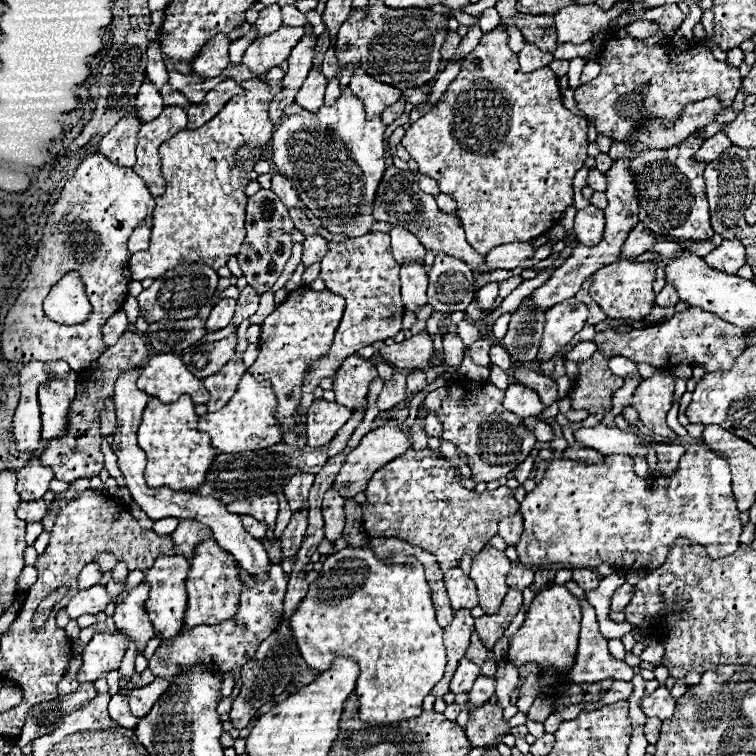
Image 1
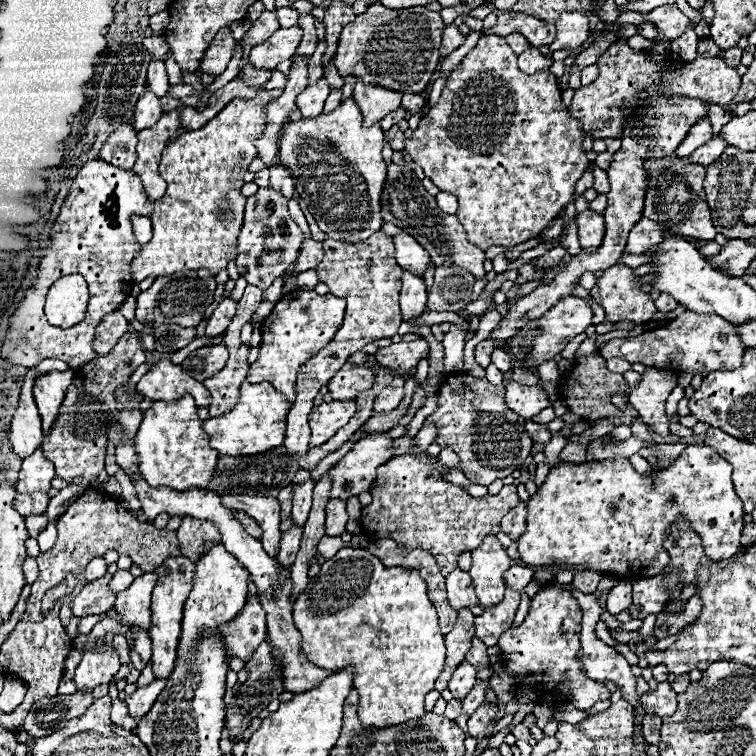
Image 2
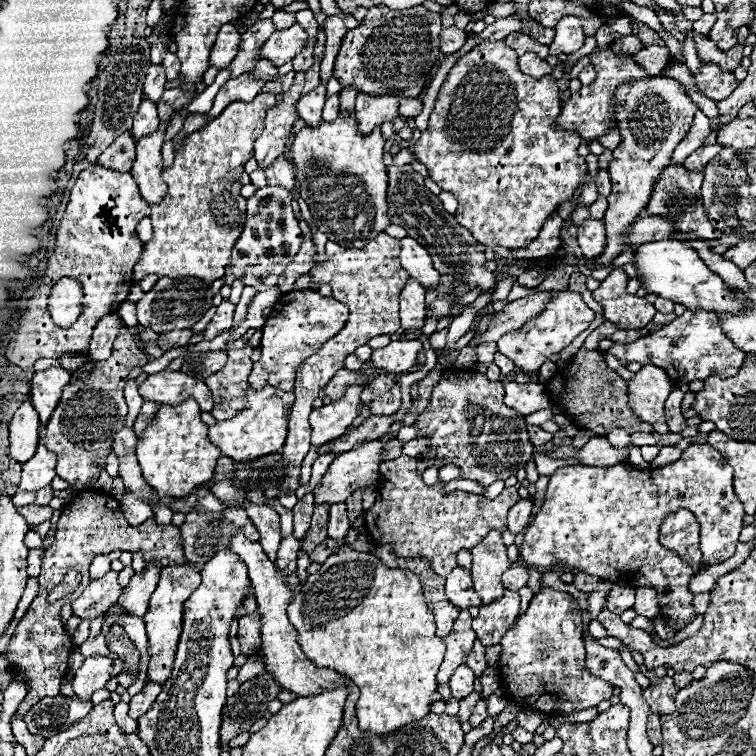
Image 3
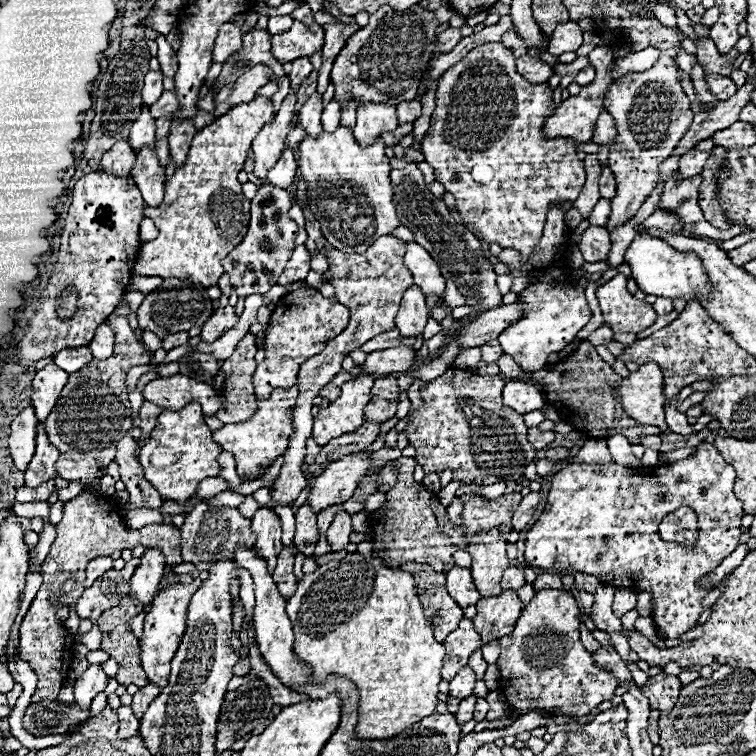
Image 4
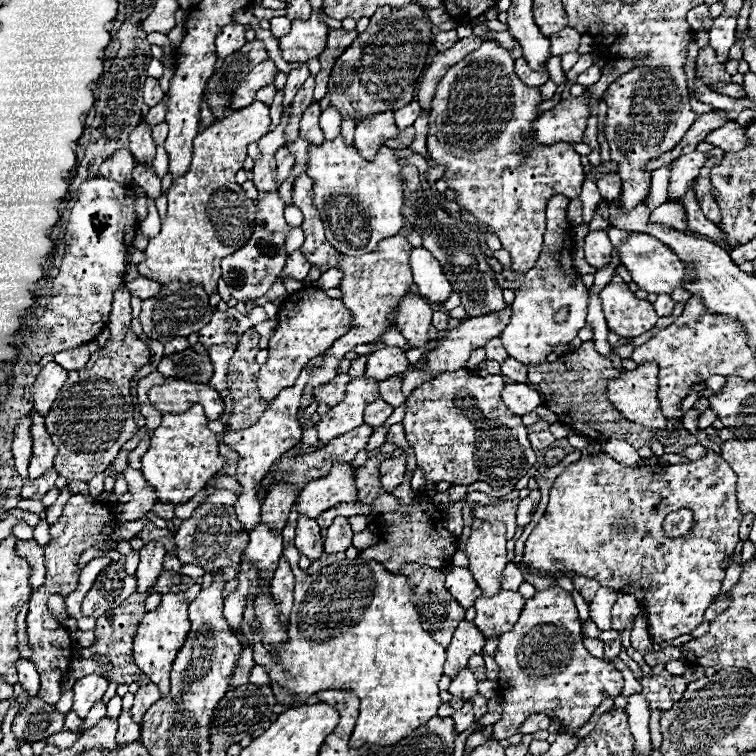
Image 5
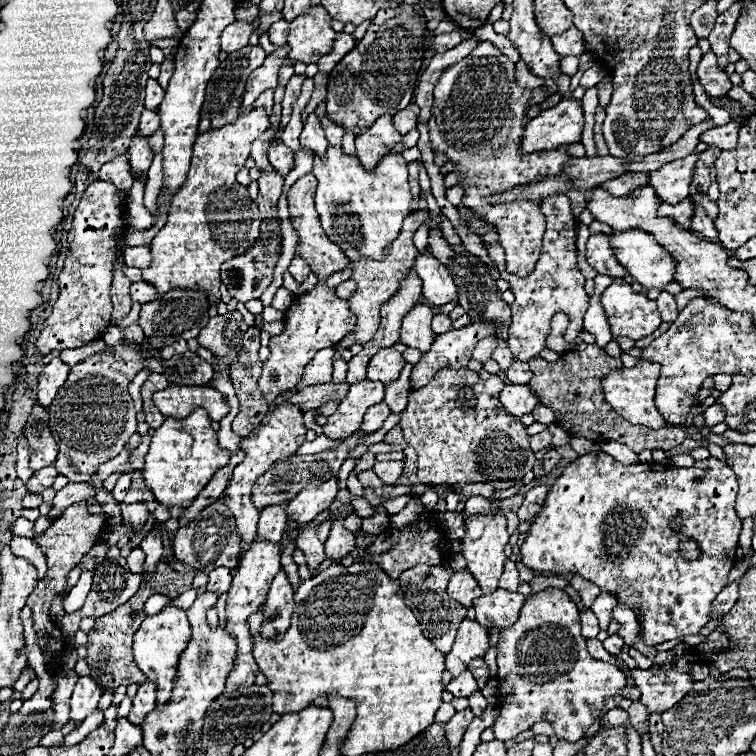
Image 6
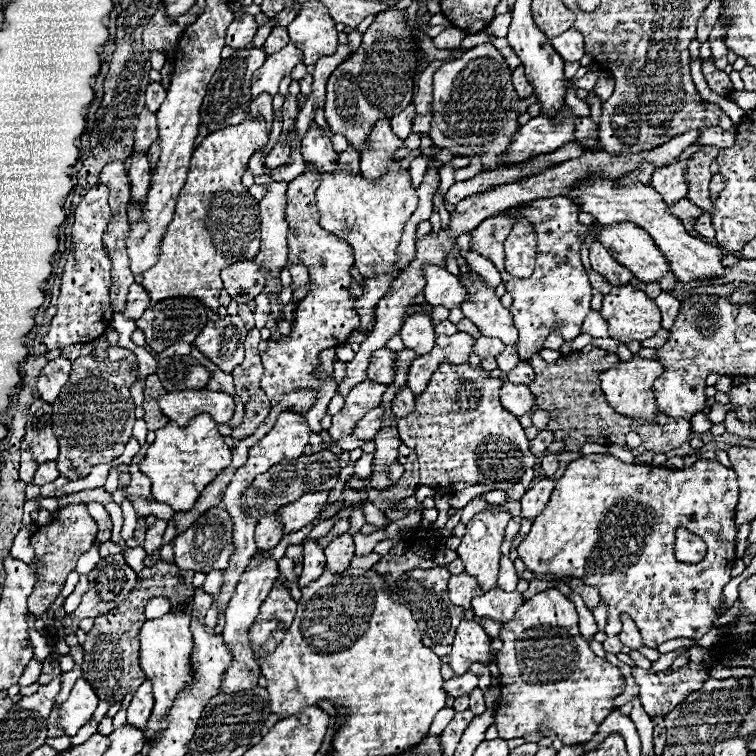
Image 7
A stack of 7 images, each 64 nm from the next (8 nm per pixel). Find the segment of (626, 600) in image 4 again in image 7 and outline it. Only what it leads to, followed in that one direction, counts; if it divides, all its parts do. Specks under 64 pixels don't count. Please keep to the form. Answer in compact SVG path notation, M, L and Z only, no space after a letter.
M622 612L620 614L620 622L622 622L622 632L618 634L618 638L624 642L624 646L628 646L632 650L640 648L642 646L642 638L640 638L640 632L638 632L634 620L628 618L626 612Z

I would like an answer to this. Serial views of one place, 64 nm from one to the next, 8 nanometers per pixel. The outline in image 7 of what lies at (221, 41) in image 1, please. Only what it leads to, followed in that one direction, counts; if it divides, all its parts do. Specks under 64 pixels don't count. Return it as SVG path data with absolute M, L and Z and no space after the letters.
M242 16L236 18L228 28L226 28L226 38L224 44L230 48L240 48L252 42L254 34L258 30L258 24L254 20L254 16Z

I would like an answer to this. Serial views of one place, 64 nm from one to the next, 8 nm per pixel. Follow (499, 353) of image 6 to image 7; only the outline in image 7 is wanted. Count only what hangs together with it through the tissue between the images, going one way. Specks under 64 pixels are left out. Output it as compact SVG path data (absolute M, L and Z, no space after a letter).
M506 346L504 348L504 352L500 352L498 356L496 356L496 362L498 362L498 368L502 370L502 372L506 372L508 374L508 370L512 370L512 366L516 366L516 362L520 360L520 358L516 358L516 354L514 354L516 350L514 350L514 346Z

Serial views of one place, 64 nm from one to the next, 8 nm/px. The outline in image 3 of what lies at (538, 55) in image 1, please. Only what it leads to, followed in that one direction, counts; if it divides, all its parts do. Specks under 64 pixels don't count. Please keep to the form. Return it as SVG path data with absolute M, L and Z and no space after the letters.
M526 52L524 56L520 56L520 70L528 76L540 78L544 74L550 74L552 66L546 60L542 60L536 52Z

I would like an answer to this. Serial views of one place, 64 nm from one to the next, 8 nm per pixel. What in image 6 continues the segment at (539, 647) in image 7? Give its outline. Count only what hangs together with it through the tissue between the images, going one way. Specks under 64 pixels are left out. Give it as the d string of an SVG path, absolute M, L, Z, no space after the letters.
M546 588L532 594L520 610L518 622L508 630L500 632L498 640L498 694L500 694L500 716L494 724L498 740L512 740L520 732L528 730L538 720L548 720L558 738L576 742L584 736L584 730L600 714L608 698L620 694L626 686L626 676L612 662L596 660L586 650L586 640L580 636L580 616L572 598L558 588Z

